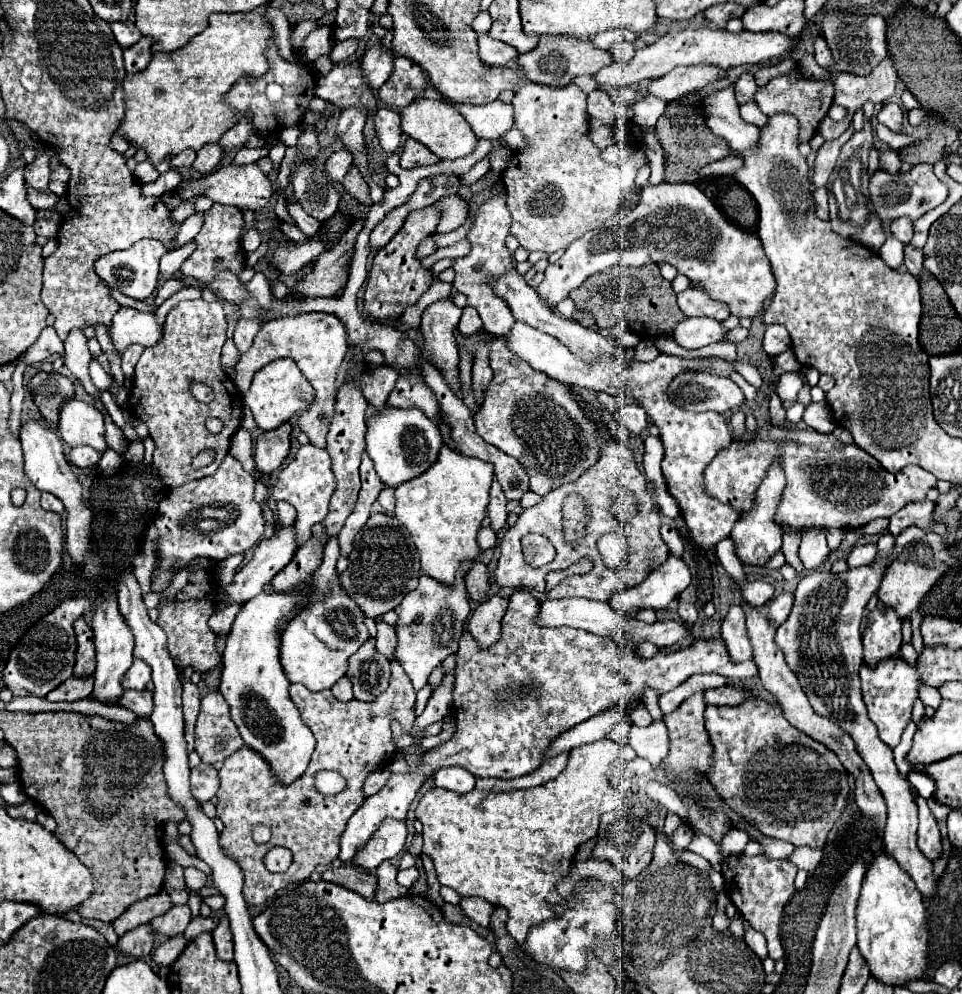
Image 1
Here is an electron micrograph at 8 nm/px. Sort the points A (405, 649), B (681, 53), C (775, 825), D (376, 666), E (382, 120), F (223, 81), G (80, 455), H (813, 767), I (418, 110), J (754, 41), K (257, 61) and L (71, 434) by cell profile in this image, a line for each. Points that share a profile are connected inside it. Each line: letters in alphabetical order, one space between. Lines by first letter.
A
B J
C H
D
E
F K
G
I
L

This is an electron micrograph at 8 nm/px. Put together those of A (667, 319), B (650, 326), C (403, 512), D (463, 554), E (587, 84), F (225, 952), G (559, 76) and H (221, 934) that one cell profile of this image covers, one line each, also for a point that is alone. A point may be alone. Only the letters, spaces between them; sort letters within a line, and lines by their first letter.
A B
C D
E
F H
G

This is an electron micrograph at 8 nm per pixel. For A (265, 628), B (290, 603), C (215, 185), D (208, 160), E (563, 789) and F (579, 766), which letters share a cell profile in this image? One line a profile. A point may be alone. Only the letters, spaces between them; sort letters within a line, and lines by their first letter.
A B
C
D
E F

